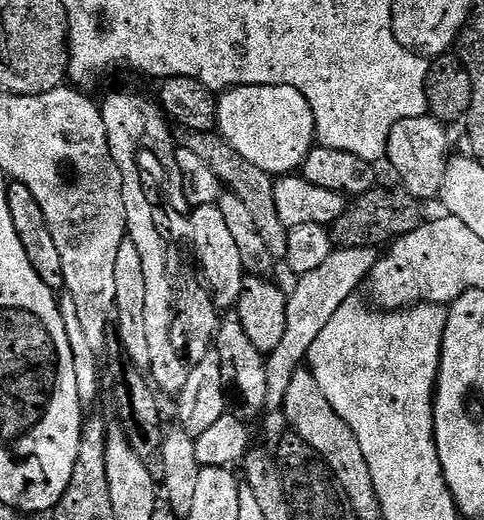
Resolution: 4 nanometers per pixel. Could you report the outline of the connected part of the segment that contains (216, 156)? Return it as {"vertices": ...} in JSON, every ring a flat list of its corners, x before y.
{"vertices":[[186,131,181,136,181,148,193,151,215,173,216,179,220,179,222,186,234,193,236,199,241,199,247,205,248,211,252,211,252,220,255,221,256,228,264,238,264,244,268,247,268,251,272,251,275,259,284,259,290,250,288,243,290,230,284,227,284,223,280,223,280,215,276,212,275,178,271,174,260,171,260,167,256,167,256,163,248,163,248,159,244,159,244,155,240,155,240,151,236,151,236,147,229,145,222,134,217,131,212,133]]}

